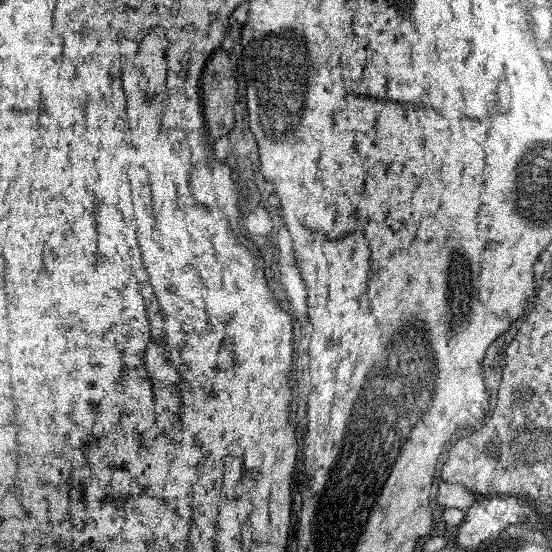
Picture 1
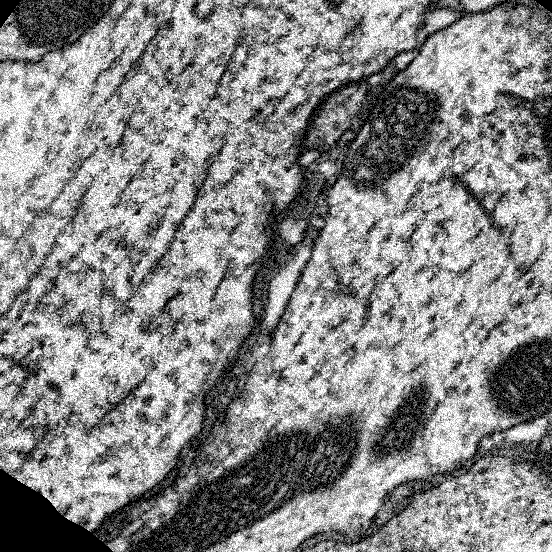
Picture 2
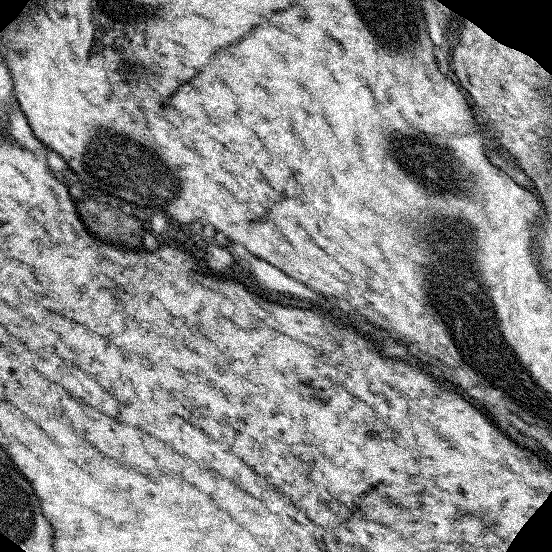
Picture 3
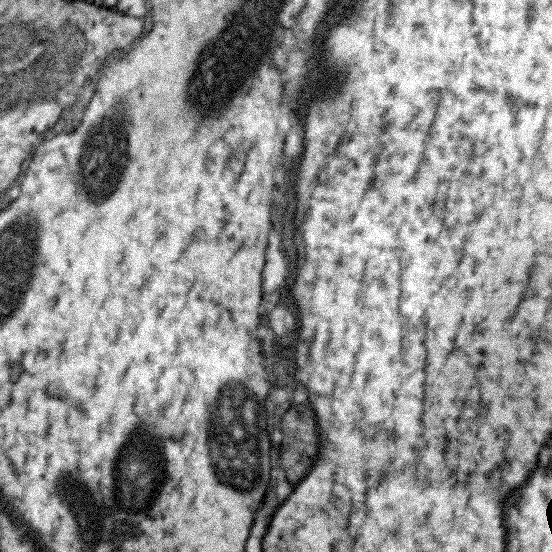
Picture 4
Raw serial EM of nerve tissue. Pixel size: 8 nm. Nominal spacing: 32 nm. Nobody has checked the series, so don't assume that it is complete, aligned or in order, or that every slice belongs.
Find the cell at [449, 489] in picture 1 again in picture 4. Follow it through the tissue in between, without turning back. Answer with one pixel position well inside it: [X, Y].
[130, 4]

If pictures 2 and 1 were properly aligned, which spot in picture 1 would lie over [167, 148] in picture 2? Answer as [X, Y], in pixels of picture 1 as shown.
[109, 225]

